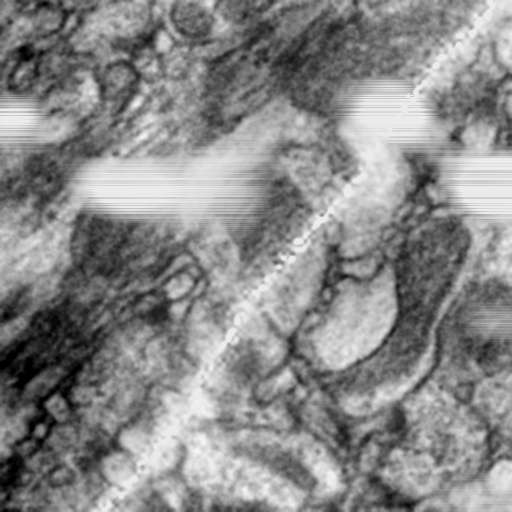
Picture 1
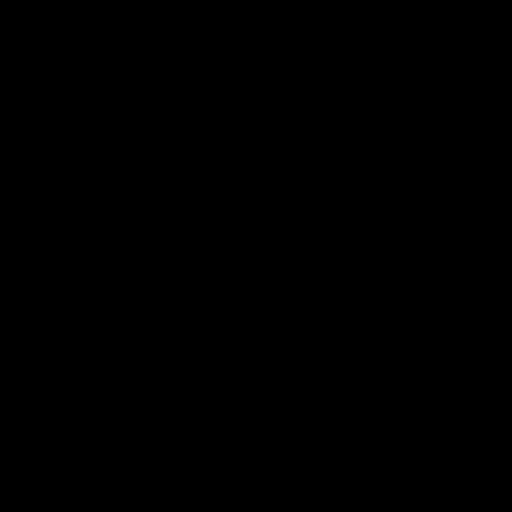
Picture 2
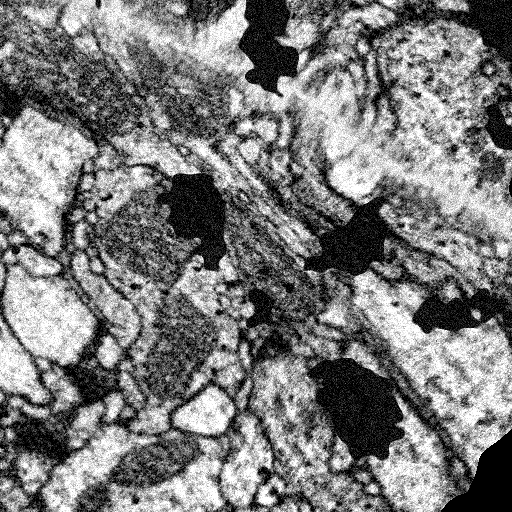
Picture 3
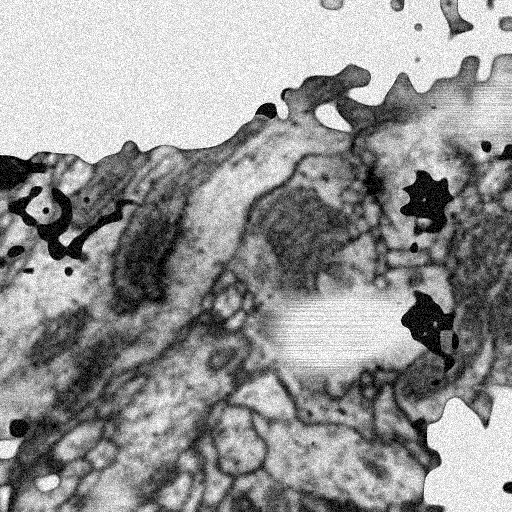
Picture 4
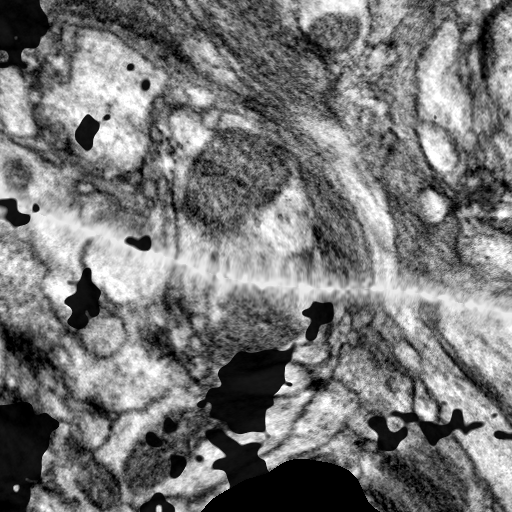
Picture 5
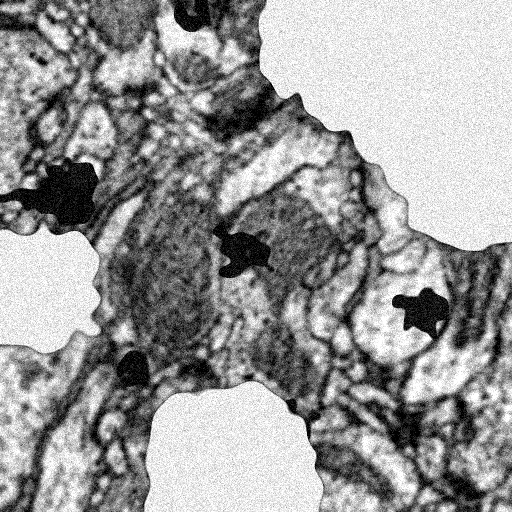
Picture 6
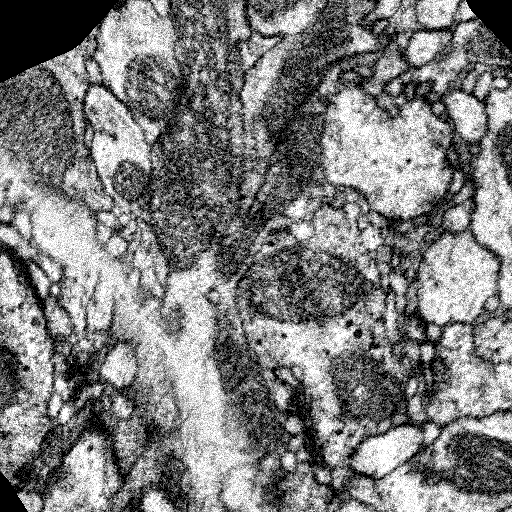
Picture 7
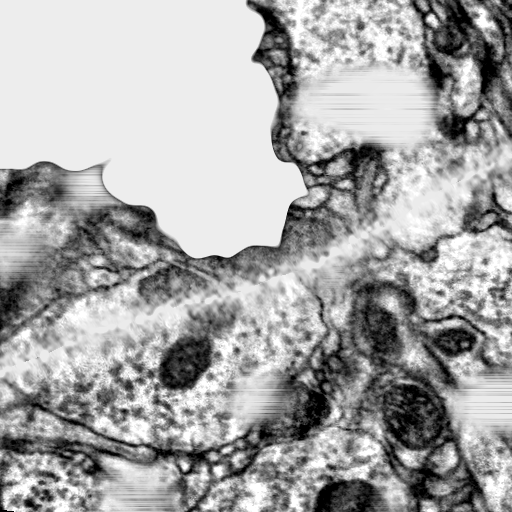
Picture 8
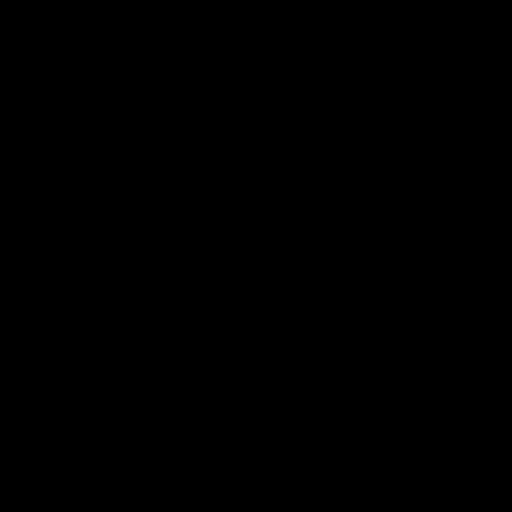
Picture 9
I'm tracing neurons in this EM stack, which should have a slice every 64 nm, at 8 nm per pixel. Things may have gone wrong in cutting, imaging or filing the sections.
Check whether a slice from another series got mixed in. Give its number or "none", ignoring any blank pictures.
8

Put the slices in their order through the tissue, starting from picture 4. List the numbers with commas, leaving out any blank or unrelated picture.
4, 1, 6, 3, 5, 7

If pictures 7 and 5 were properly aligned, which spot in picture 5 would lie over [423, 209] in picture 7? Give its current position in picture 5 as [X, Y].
[111, 173]

